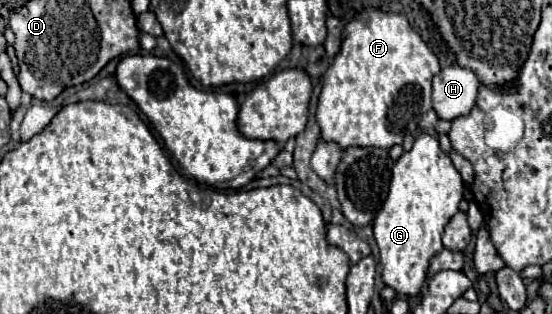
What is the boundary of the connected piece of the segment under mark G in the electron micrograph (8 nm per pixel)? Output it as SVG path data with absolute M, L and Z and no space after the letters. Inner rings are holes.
M430 133L418 135L412 149L396 161L388 199L374 219L374 239L380 249L382 279L396 293L420 293L430 257L444 249L440 237L446 223L458 213L462 193L464 181L450 157L440 149L438 139Z

